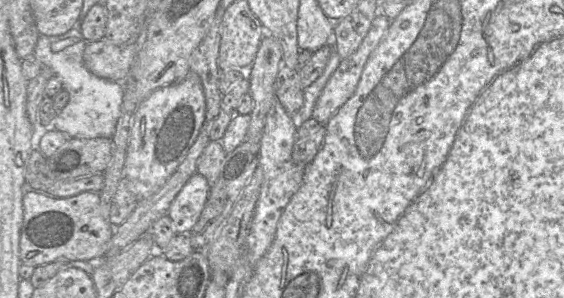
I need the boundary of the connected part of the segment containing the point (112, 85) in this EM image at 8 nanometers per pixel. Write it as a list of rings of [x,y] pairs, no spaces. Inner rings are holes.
[[[78,25],[68,32],[57,36],[39,35],[34,56],[43,65],[50,69],[62,83],[62,89],[69,93],[69,100],[60,113],[52,120],[55,130],[64,133],[67,137],[79,139],[109,138],[114,134],[117,120],[120,115],[123,100],[123,87],[120,83],[102,79],[92,74],[83,61],[83,51],[87,42],[84,40]],[[73,38],[77,43],[53,52],[52,44]]]

